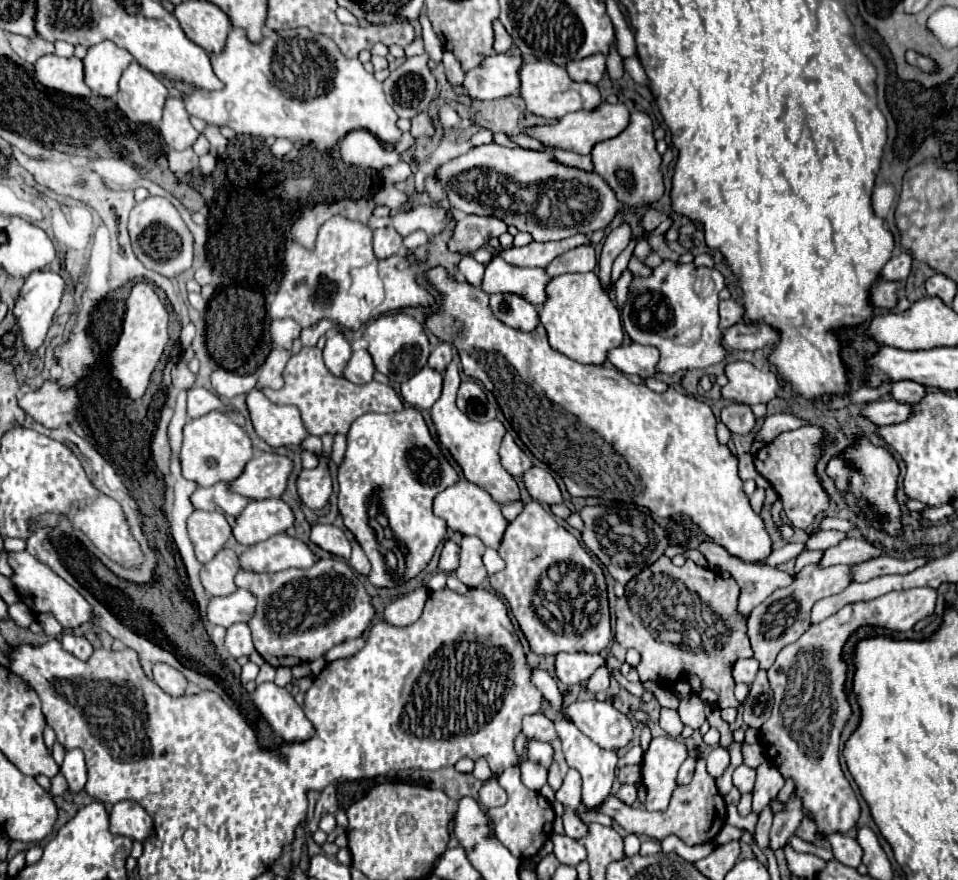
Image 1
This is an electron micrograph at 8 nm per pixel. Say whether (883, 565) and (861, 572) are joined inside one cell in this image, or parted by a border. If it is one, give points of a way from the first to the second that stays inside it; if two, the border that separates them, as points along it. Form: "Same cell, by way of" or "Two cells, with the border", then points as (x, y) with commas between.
Same cell, by way of (872, 567)

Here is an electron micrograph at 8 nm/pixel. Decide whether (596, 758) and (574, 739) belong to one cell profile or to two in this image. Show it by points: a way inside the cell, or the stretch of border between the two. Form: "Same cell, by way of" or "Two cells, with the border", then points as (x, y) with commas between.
Same cell, by way of (582, 754)

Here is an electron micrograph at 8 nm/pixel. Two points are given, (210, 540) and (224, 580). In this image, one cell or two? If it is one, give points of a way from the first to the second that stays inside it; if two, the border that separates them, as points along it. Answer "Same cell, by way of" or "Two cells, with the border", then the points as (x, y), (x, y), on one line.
Two cells, with the border (203, 564), (208, 563), (208, 561), (211, 561), (217, 555), (217, 552), (226, 546)

